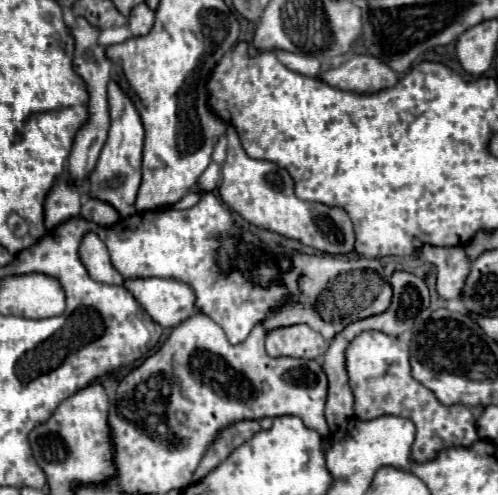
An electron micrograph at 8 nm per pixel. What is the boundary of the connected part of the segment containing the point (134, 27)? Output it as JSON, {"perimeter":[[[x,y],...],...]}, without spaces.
{"perimeter":[[[140,3],[132,9],[132,13],[128,17],[128,27],[134,37],[140,37],[152,29],[154,19],[156,19],[156,11],[152,11],[146,3]]]}

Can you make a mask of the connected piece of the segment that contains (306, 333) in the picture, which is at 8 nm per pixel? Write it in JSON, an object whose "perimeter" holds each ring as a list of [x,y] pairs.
{"perimeter":[[[290,325],[280,329],[270,329],[266,335],[266,351],[272,357],[288,355],[300,359],[316,359],[328,349],[328,341],[320,337],[308,325]]]}

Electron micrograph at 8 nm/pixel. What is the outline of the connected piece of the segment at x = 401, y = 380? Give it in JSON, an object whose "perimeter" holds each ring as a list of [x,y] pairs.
{"perimeter":[[[364,331],[346,349],[346,369],[356,399],[354,411],[358,419],[370,421],[382,415],[398,415],[416,425],[416,441],[412,447],[414,461],[432,461],[442,449],[470,447],[480,439],[470,407],[442,405],[430,389],[412,377],[408,343],[400,343],[398,339],[380,331]]]}

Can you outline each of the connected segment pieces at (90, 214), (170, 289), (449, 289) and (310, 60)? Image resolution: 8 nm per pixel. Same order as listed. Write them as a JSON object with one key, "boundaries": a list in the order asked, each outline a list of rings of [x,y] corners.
{"boundaries":[[[[90,197],[82,205],[82,217],[84,219],[90,219],[90,221],[102,225],[102,227],[110,227],[116,221],[120,221],[120,213],[110,203],[100,201],[100,199],[94,199],[94,197]]],[[[128,279],[126,289],[162,327],[176,327],[196,313],[194,289],[176,279]]],[[[424,245],[420,253],[438,267],[438,293],[442,293],[444,299],[460,299],[464,277],[470,273],[470,259],[464,247]]],[[[278,51],[276,55],[280,57],[280,61],[282,61],[288,69],[292,69],[292,71],[296,71],[296,73],[304,73],[304,75],[308,75],[308,77],[316,77],[316,75],[320,73],[320,63],[318,63],[318,59],[314,59],[314,57],[296,55],[296,53],[288,53],[288,51]]]]}

